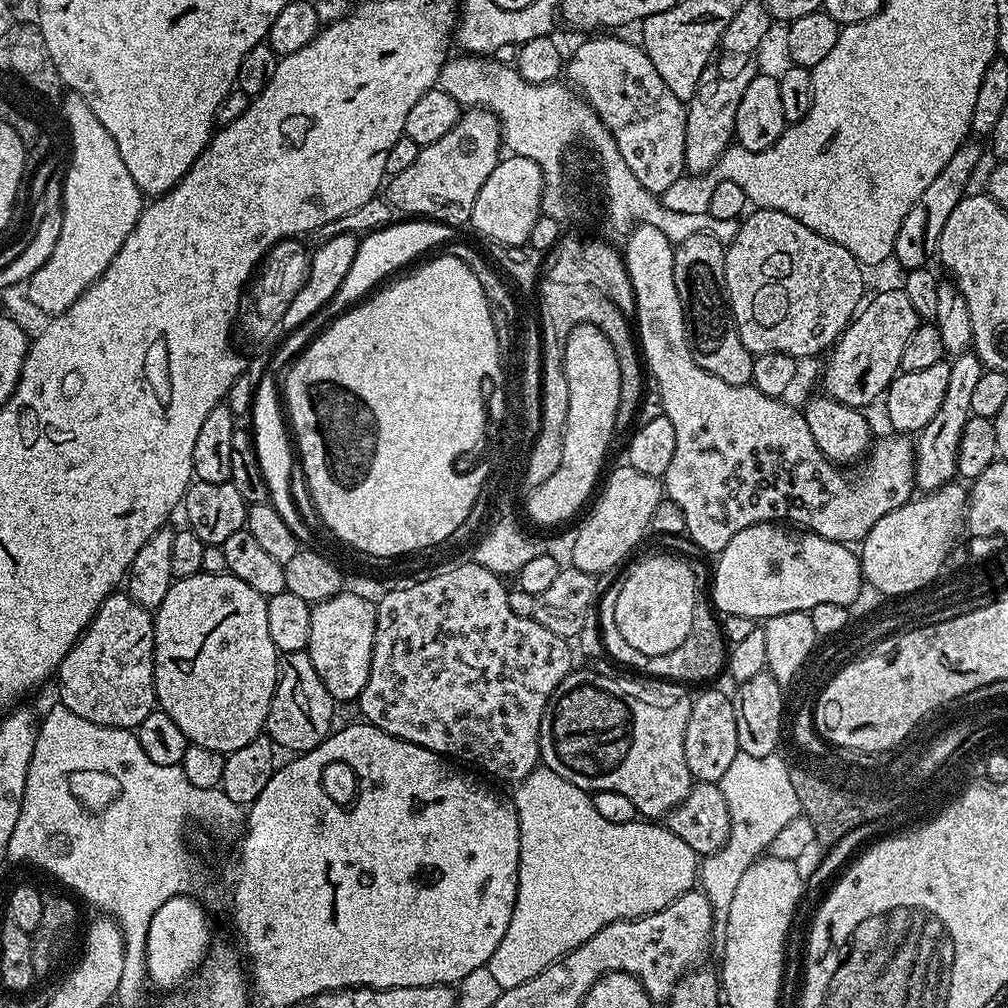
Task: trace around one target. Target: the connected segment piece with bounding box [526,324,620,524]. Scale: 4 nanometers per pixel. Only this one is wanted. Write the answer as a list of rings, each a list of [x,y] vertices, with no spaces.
[[[579,324],[570,330],[564,343],[564,373],[568,383],[568,411],[564,414],[562,462],[558,462],[558,470],[554,470],[542,486],[526,497],[528,516],[536,524],[560,524],[576,511],[579,513],[593,499],[605,471],[604,459],[608,456],[612,436],[617,435],[620,371],[614,346],[601,328]]]

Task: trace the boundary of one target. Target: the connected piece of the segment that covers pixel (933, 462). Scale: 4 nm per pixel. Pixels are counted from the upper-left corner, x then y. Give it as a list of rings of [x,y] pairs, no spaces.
[[[971,350],[963,352],[951,361],[950,383],[947,384],[946,394],[942,397],[942,406],[938,406],[938,414],[934,414],[934,418],[917,435],[914,444],[915,480],[921,491],[929,492],[938,489],[955,479],[958,442],[961,441],[962,430],[965,429],[965,424],[972,415],[970,401],[974,398],[978,378],[982,378],[984,371],[986,371],[984,363]]]

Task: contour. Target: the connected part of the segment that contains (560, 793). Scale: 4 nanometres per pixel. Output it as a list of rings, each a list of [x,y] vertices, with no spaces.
[[[537,766],[525,780],[519,781],[515,788],[514,803],[520,819],[518,890],[516,891],[514,914],[510,918],[510,926],[506,926],[506,934],[502,934],[502,942],[498,942],[498,950],[494,950],[494,954],[488,959],[486,965],[490,974],[494,974],[494,979],[498,981],[498,986],[502,990],[522,986],[522,982],[530,982],[530,978],[542,974],[542,970],[546,970],[546,966],[550,966],[556,960],[563,958],[570,950],[582,946],[582,942],[594,938],[594,934],[598,934],[598,930],[602,930],[602,926],[610,926],[610,922],[618,922],[619,920],[637,920],[640,916],[649,916],[655,912],[660,912],[682,894],[693,891],[698,880],[696,852],[690,850],[690,846],[686,846],[686,842],[682,842],[682,838],[678,838],[678,834],[674,834],[663,823],[641,822],[639,819],[631,820],[625,824],[606,822],[606,818],[602,818],[602,814],[598,814],[598,810],[594,810],[594,802],[589,793],[574,786],[574,782],[566,782],[566,778],[558,778],[558,774],[554,774],[554,770],[543,766]]]

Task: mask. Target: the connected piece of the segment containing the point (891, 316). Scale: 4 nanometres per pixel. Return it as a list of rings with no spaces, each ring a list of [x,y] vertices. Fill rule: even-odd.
[[[903,287],[888,288],[885,292],[878,293],[872,301],[870,300],[852,317],[851,324],[844,329],[840,339],[831,349],[827,357],[828,365],[824,368],[824,388],[822,388],[823,395],[830,397],[831,400],[837,400],[846,406],[861,410],[867,409],[867,404],[874,403],[876,399],[877,403],[887,393],[892,381],[900,372],[902,349],[906,347],[910,334],[914,334],[916,327],[922,323],[920,315],[910,303],[910,298],[906,298]]]

